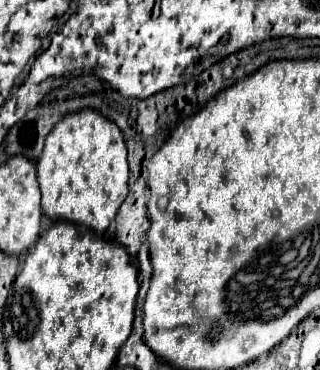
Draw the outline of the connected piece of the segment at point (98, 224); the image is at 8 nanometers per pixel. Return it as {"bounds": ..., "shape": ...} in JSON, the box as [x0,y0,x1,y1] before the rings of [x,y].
{"bounds":[38,108,128,234],"shape":[[[90,108],[66,114],[46,138],[42,156],[38,160],[38,182],[42,190],[42,210],[46,216],[52,220],[62,218],[74,224],[82,224],[96,234],[104,234],[128,194],[128,162],[122,132],[114,126],[112,120]]]}

